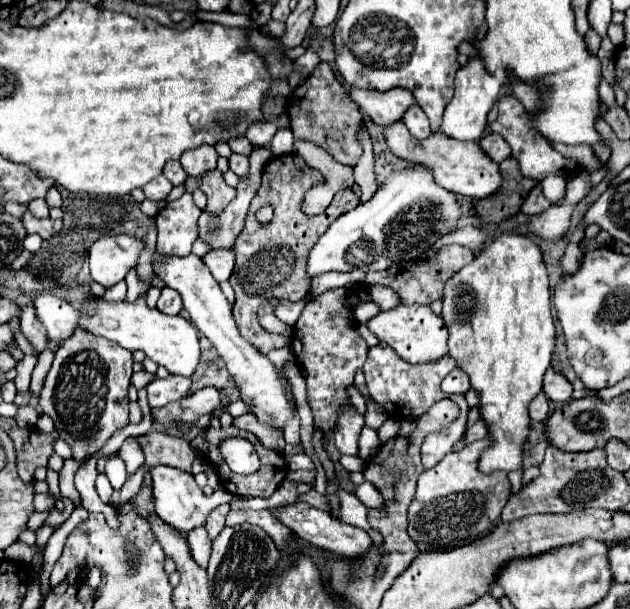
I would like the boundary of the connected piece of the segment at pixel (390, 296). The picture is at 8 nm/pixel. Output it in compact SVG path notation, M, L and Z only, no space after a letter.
M371 287L371 295L373 295L373 299L375 299L375 303L383 309L383 311L389 311L389 309L393 309L393 307L399 307L399 303L401 303L401 299L399 299L399 295L391 289L391 287Z

